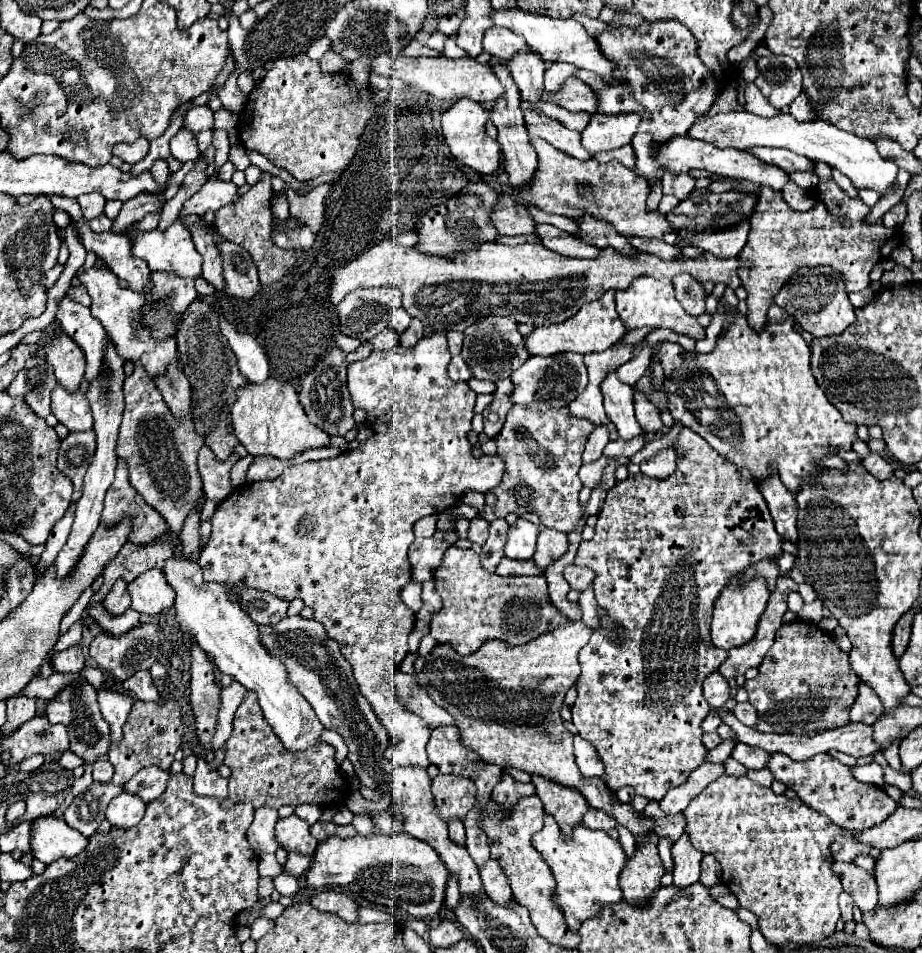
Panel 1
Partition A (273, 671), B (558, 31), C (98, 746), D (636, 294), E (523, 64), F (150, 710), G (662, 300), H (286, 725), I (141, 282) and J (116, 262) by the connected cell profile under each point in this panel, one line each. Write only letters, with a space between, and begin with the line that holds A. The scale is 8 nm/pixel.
A H
B
C
D G
E
F
I J

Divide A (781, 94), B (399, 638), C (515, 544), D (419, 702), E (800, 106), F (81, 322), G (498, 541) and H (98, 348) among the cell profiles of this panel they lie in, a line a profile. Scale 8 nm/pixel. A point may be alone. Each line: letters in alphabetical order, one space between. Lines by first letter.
A
B
C
D
E
F H
G

